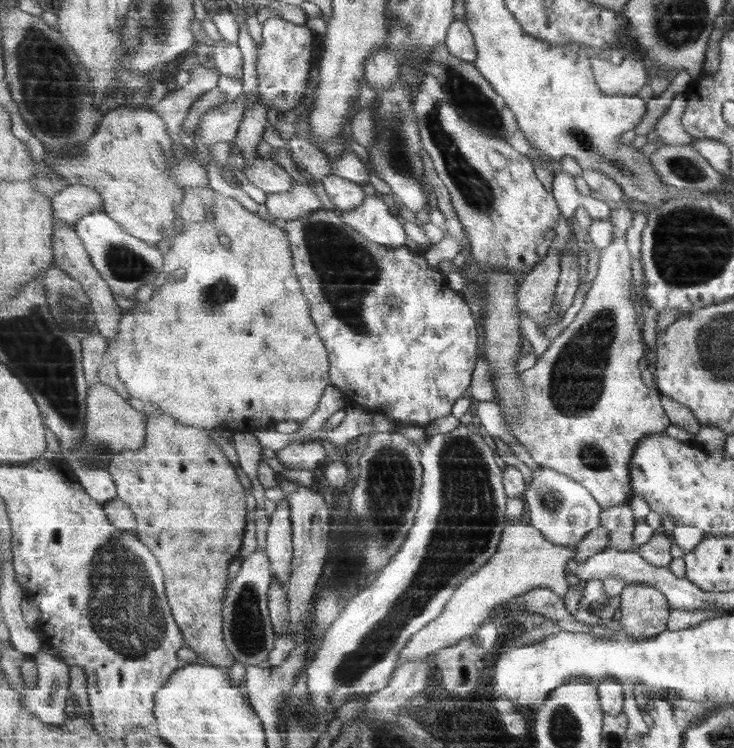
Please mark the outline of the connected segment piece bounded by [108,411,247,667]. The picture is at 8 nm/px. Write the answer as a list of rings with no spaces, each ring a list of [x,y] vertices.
[[[144,412],[146,414],[148,425],[148,436],[143,448],[137,451],[123,451],[119,455],[115,455],[109,465],[109,472],[113,475],[117,485],[118,498],[121,498],[125,504],[135,513],[138,525],[135,530],[137,536],[153,550],[153,554],[159,558],[159,564],[163,566],[166,578],[166,595],[169,604],[172,607],[177,624],[180,625],[181,632],[187,640],[187,647],[193,652],[197,652],[199,658],[208,660],[211,664],[218,667],[232,667],[238,662],[233,653],[228,650],[228,645],[224,640],[224,602],[223,594],[225,594],[225,586],[227,586],[227,578],[229,578],[229,566],[233,562],[233,558],[239,558],[239,550],[243,548],[243,536],[245,536],[245,526],[247,526],[247,502],[245,502],[246,490],[239,482],[235,463],[228,459],[223,448],[213,439],[213,434],[209,430],[192,425],[182,424],[177,421],[174,416],[165,412]]]

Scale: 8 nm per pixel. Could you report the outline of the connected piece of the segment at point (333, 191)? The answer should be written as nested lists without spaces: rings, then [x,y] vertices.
[[[332,174],[324,176],[320,182],[326,190],[326,194],[330,202],[335,206],[336,210],[352,211],[364,202],[369,189],[360,183],[354,183]]]

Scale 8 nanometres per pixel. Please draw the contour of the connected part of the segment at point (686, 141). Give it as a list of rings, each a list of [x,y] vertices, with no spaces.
[[[685,92],[679,93],[671,103],[669,110],[656,124],[656,134],[665,145],[689,145],[696,138],[683,126],[683,113],[686,111],[688,98]]]

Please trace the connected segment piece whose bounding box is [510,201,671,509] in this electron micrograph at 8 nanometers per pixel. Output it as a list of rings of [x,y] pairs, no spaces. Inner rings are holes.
[[[621,201],[619,204],[613,205],[613,210],[609,219],[611,222],[614,222],[614,241],[607,248],[599,250],[598,274],[591,282],[591,288],[585,295],[583,307],[577,313],[575,320],[565,327],[558,337],[553,339],[553,342],[549,345],[547,350],[540,356],[539,360],[537,360],[537,365],[520,373],[521,384],[523,384],[523,390],[525,390],[525,399],[523,399],[523,403],[521,403],[522,412],[518,414],[519,419],[515,422],[511,422],[511,426],[514,426],[514,428],[510,429],[513,436],[527,448],[540,466],[552,468],[553,470],[556,470],[561,474],[566,474],[567,476],[574,478],[577,482],[583,484],[585,488],[588,488],[587,490],[591,492],[591,495],[595,500],[599,502],[602,509],[612,508],[618,505],[628,505],[633,497],[630,464],[632,463],[636,448],[645,437],[663,433],[671,425],[669,415],[664,409],[664,397],[655,387],[649,387],[643,382],[642,372],[640,370],[640,362],[645,358],[647,348],[643,342],[639,324],[637,324],[637,308],[635,308],[635,304],[633,304],[633,296],[631,296],[631,280],[633,280],[631,262],[633,262],[633,256],[629,250],[627,242],[627,231],[633,224],[634,212],[631,212],[631,208],[629,208],[625,202]]]

